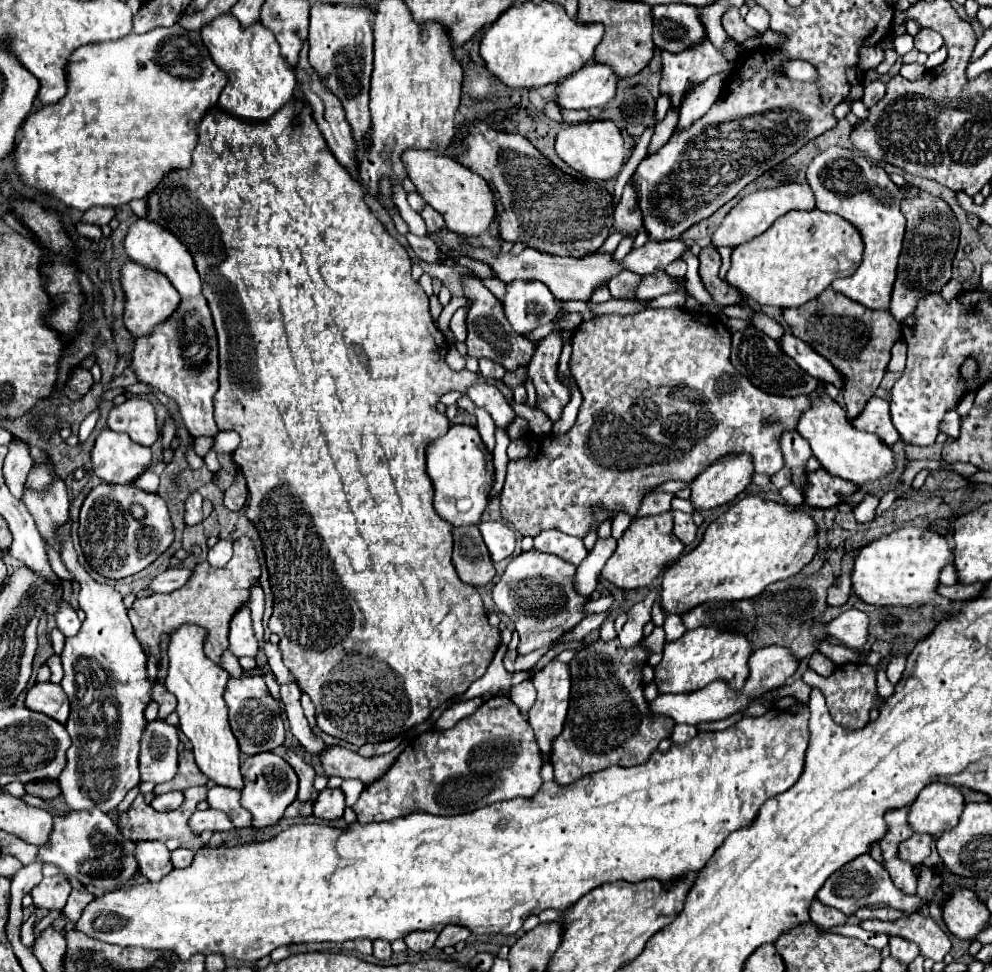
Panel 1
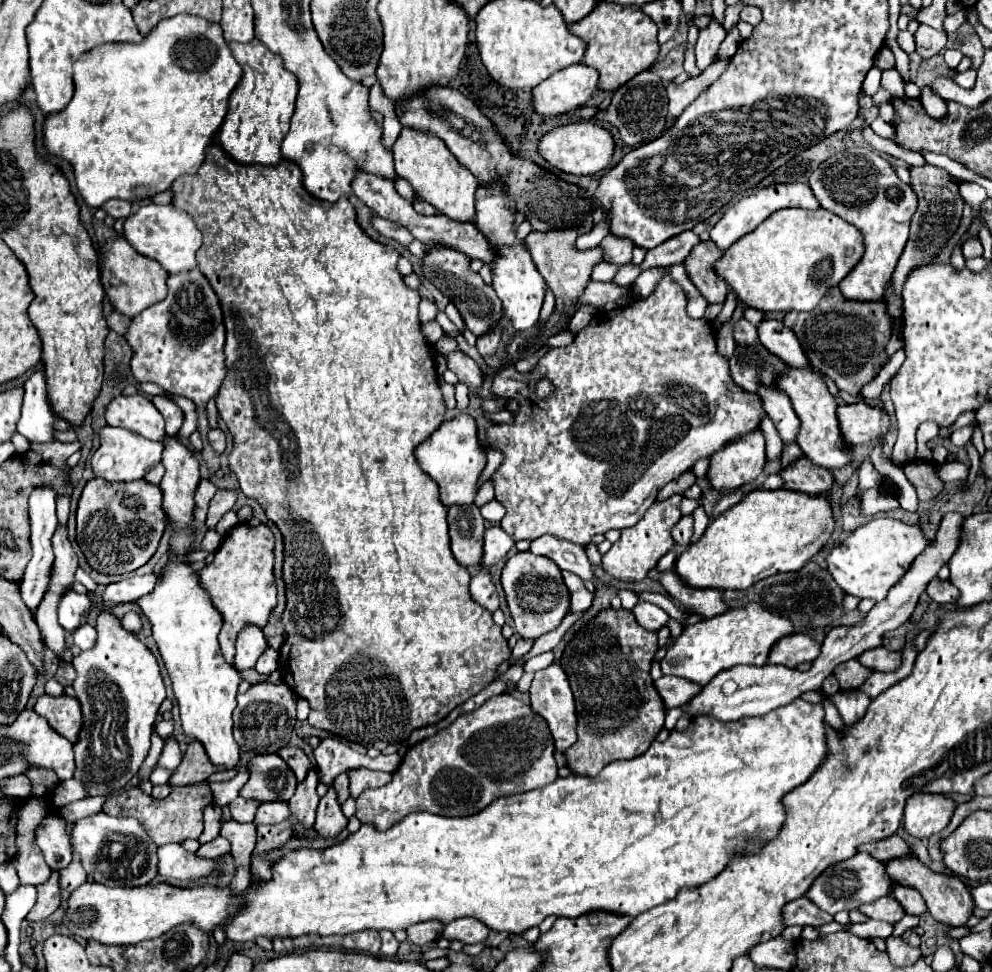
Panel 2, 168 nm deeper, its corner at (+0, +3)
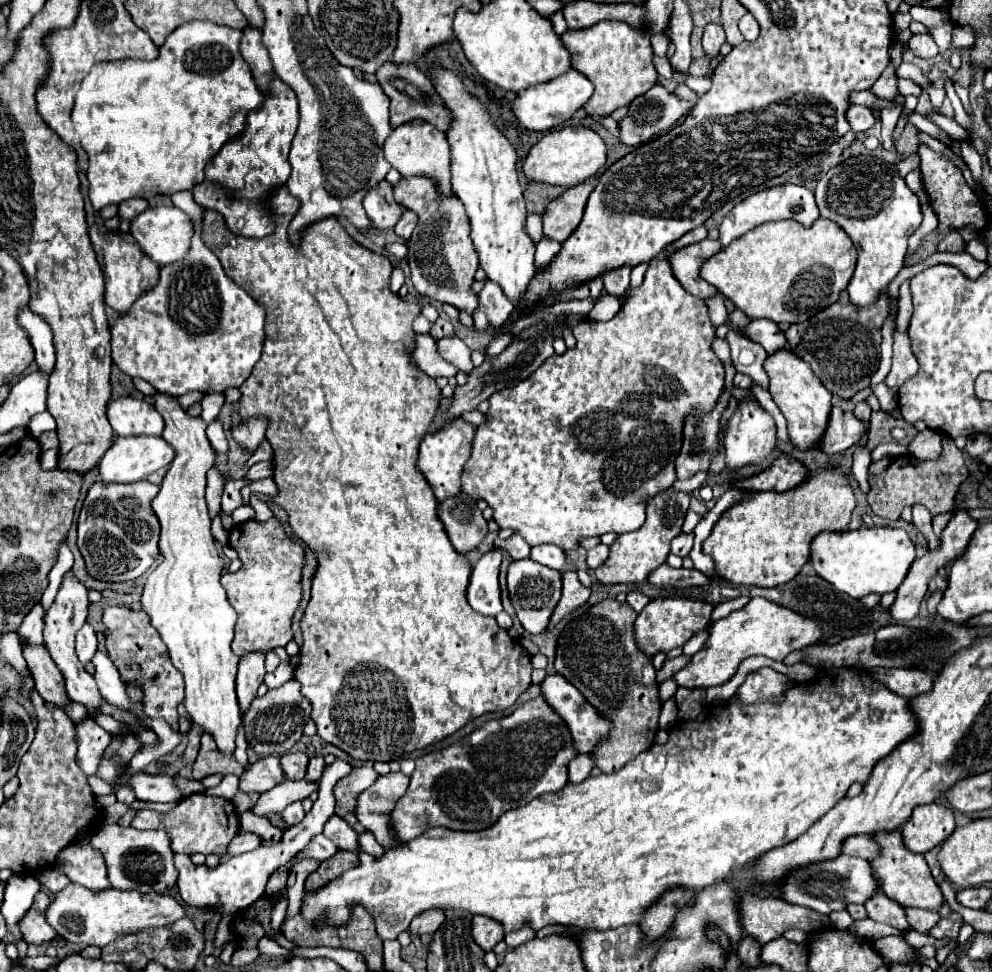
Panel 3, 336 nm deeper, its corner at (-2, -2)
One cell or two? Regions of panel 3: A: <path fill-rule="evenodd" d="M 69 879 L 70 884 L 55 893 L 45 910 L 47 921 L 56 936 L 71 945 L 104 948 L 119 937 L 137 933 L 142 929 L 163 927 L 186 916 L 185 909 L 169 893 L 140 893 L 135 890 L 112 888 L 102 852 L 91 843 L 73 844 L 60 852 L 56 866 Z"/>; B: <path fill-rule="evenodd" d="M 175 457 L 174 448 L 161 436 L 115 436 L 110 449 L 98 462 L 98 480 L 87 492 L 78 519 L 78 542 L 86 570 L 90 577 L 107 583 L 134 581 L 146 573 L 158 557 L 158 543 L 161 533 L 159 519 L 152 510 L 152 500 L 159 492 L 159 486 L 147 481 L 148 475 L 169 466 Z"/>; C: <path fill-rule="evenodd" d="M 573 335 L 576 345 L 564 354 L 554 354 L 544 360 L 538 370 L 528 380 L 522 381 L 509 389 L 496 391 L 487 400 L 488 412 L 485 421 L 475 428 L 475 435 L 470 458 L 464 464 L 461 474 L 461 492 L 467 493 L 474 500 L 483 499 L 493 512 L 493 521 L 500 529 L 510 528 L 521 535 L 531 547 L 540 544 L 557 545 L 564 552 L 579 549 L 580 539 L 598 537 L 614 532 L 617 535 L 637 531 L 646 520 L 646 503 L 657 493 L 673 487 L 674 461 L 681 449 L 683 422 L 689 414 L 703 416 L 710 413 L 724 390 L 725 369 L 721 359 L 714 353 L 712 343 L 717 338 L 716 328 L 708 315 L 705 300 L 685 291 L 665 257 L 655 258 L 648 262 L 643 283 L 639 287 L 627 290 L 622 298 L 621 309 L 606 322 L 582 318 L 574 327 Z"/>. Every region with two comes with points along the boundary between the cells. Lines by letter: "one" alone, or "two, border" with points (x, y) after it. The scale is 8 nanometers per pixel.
A: two, border (70, 882), (73, 881), (91, 890), (111, 888)
B: two, border (98, 479), (103, 482), (121, 483), (146, 480)
C: one

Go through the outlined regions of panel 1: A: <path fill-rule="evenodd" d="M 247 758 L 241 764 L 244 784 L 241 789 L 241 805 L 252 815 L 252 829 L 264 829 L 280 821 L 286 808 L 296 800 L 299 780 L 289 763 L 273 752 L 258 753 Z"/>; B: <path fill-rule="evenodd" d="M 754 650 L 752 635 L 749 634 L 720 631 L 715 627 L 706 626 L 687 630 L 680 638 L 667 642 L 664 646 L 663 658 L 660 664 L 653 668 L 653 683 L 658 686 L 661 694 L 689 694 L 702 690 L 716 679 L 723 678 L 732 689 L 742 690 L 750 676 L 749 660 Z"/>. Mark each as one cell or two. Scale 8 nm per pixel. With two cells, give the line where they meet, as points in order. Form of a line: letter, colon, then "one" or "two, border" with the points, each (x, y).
A: one
B: one

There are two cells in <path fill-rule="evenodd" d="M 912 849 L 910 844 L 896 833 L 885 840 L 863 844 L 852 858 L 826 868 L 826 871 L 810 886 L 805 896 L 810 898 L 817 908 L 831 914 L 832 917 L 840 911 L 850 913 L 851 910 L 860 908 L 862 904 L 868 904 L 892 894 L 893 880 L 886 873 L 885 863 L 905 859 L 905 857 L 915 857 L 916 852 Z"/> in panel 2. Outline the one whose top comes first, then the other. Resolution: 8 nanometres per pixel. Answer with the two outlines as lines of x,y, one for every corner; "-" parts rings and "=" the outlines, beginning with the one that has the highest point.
896,833
885,840
870,842
859,847
859,851
868,852
870,856
882,863
890,863
891,860
905,859
905,857
915,857
916,852
913,852
912,849
910,844
906,840
902,840
=
859,851
852,858
826,868
826,871
810,886
805,896
810,898
817,908
834,917
840,911
850,913
851,910
860,908
862,904
888,896
892,894
892,889
893,880
886,873
885,863
873,858
868,852

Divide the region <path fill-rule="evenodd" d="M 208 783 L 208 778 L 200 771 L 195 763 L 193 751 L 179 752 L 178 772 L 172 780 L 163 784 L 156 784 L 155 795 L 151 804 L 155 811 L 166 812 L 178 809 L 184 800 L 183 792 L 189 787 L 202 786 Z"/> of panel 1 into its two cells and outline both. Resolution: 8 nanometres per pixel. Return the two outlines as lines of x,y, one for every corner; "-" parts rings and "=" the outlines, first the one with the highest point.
182,750
179,752
178,772
172,780
163,784
156,784
153,793
155,796
171,791
185,792
189,787
202,786
208,783
208,778
200,771
195,763
193,751
=
171,791
155,796
151,804
155,811
166,812
178,809
184,800
183,792

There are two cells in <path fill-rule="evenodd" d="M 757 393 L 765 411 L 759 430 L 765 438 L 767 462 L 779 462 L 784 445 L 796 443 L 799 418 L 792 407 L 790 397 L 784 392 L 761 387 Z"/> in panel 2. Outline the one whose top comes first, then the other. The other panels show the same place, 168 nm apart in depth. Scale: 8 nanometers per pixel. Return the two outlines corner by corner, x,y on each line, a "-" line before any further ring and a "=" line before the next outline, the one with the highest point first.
761,387
760,396
765,415
772,420
784,445
796,443
799,433
799,418
792,407
790,397
778,389
=
768,415
763,416
759,430
762,431
765,438
765,454
767,462
779,462
782,450
784,449
784,443
782,443
782,439
780,439
778,431
776,431
774,423
772,423
772,420
768,417

